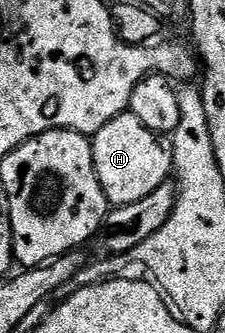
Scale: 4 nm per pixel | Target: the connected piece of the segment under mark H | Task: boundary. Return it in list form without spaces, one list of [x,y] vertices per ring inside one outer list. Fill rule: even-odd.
[[[128,111],[112,119],[100,132],[93,134],[94,166],[96,175],[104,187],[104,195],[111,206],[136,203],[144,195],[152,195],[156,187],[163,185],[174,168],[174,151],[159,134],[148,131],[140,119]]]

